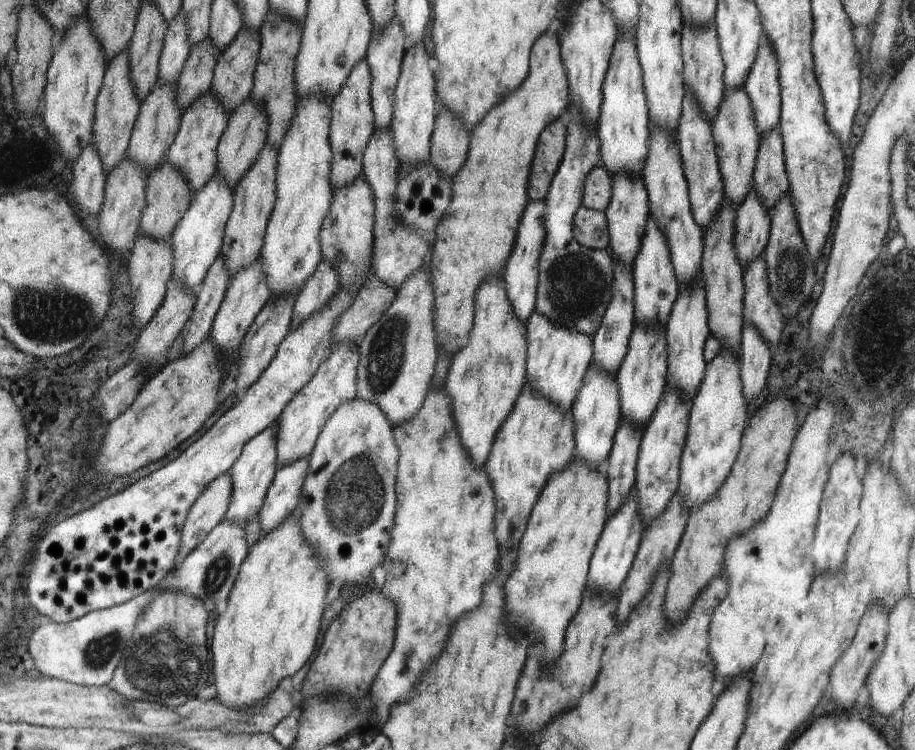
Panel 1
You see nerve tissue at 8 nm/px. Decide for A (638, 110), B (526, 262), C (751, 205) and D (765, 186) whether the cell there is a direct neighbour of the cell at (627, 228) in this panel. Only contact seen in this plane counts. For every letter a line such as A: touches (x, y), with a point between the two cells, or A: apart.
A: touches (627, 174)
B: apart
C: apart
D: apart

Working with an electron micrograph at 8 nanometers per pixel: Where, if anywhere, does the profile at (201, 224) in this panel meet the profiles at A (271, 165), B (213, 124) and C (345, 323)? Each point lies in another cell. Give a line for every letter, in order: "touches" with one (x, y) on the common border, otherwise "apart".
A: touches (226, 222)
B: touches (205, 183)
C: apart

